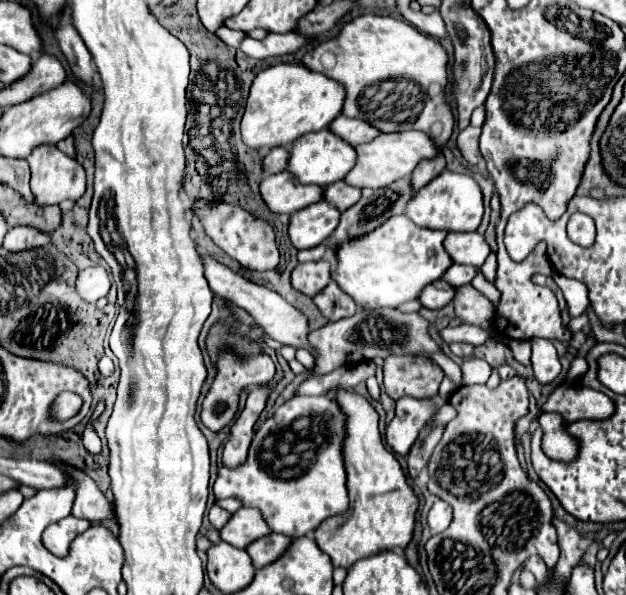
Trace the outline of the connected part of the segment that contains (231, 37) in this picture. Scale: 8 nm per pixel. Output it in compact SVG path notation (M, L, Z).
M221 26L217 32L215 32L225 44L229 44L229 46L239 46L241 44L241 40L245 38L245 34L243 32L235 32L235 30L229 30L227 26Z

